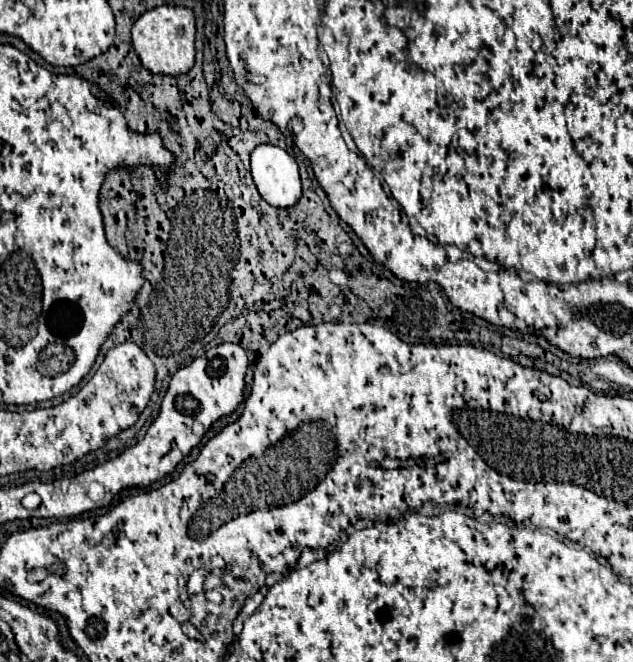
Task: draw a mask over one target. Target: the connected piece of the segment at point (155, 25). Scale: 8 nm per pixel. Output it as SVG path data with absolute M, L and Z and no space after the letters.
M156 7L132 25L132 45L144 69L152 75L182 75L194 65L194 15L186 7Z

